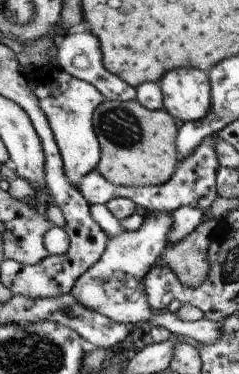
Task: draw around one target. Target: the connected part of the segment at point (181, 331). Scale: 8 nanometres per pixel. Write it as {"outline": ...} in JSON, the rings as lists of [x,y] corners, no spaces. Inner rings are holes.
{"outline":[[[91,204],[89,212],[91,213],[92,219],[94,219],[94,221],[96,221],[96,223],[98,223],[98,225],[108,234],[109,240],[101,258],[80,275],[69,291],[80,305],[97,311],[121,324],[129,324],[132,322],[133,324],[141,325],[145,330],[151,326],[165,327],[168,331],[171,331],[172,334],[184,337],[185,341],[193,342],[197,345],[213,344],[215,340],[219,339],[223,334],[222,322],[213,322],[207,320],[205,317],[195,322],[185,322],[180,320],[173,312],[158,314],[152,313],[150,310],[151,306],[148,299],[148,293],[145,289],[144,279],[147,273],[150,272],[152,267],[157,263],[158,259],[160,259],[163,251],[166,249],[166,245],[168,245],[167,235],[168,232],[170,232],[171,225],[174,224],[174,218],[171,214],[162,212],[159,214],[154,213],[151,216],[146,215],[143,224],[137,230],[128,231],[114,219],[110,210],[105,207],[105,204]]]}

